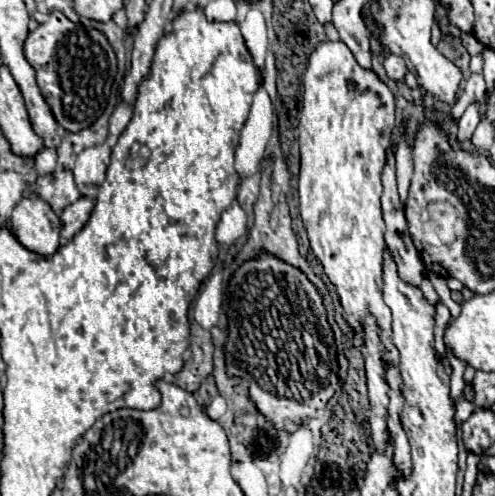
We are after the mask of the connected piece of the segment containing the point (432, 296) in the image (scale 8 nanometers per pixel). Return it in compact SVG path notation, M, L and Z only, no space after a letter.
M425 276L425 284L421 284L421 292L423 292L425 300L427 300L431 306L437 306L437 304L439 304L439 296L437 296L435 288L431 286L431 282L429 282L427 276Z

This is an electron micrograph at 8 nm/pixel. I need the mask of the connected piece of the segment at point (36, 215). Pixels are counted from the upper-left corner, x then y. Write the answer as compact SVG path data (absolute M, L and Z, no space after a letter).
M23 198L11 216L11 232L31 252L51 256L59 248L61 220L41 198Z

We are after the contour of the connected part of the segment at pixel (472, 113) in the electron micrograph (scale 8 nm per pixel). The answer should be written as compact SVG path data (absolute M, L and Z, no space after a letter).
M473 104L465 110L465 114L461 116L459 120L459 126L457 126L457 142L465 142L465 140L471 140L471 134L473 130L477 128L479 124L479 112L477 112L479 104Z

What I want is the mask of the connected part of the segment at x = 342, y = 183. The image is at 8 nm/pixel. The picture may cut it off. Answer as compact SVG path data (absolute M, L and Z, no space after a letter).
M323 42L309 58L307 72L303 76L303 110L299 116L299 148L301 148L301 174L299 174L299 212L313 254L323 266L325 276L335 286L343 320L353 330L353 346L365 346L363 324L371 314L379 328L379 338L385 348L385 382L389 386L387 406L387 432L393 444L393 464L403 478L411 476L411 448L401 426L403 410L403 384L399 374L399 352L391 342L391 312L383 302L383 252L385 252L385 222L381 216L381 172L385 166L385 150L391 142L391 130L395 128L395 100L391 90L379 80L379 76L361 68L349 48L343 42Z

